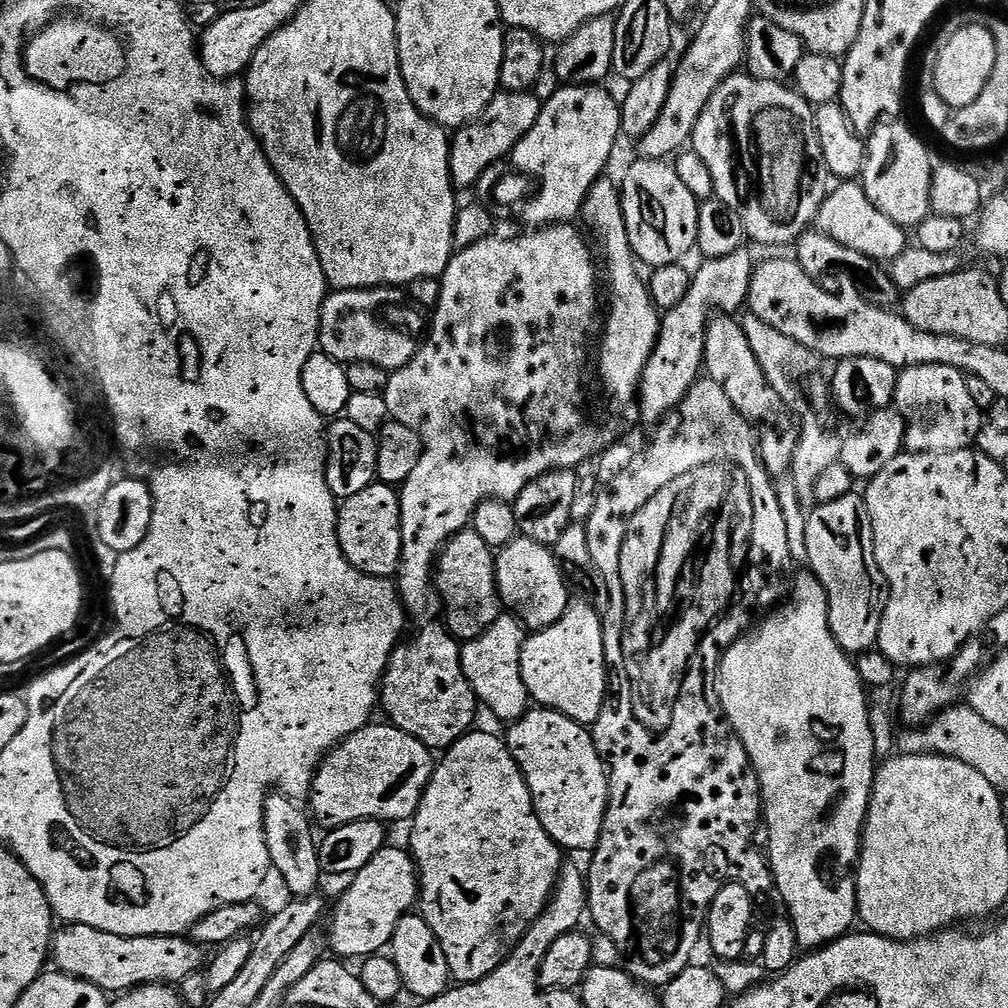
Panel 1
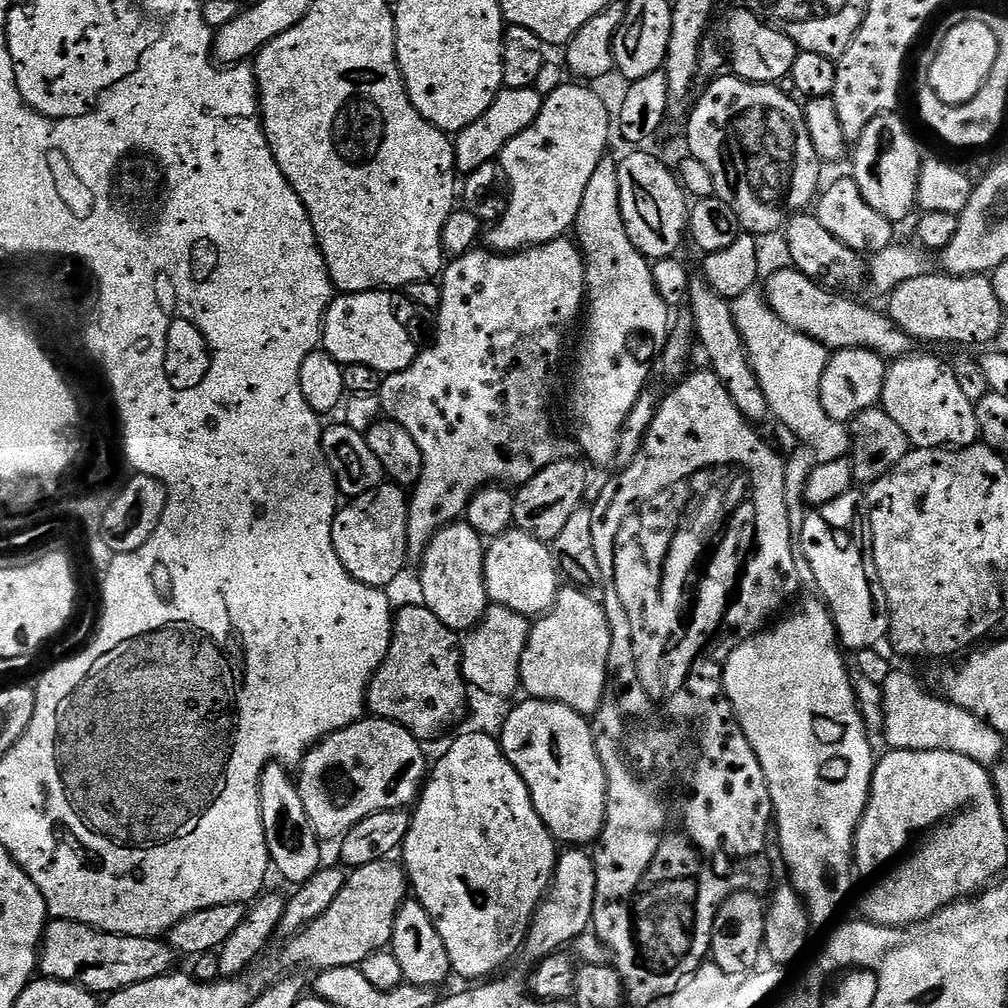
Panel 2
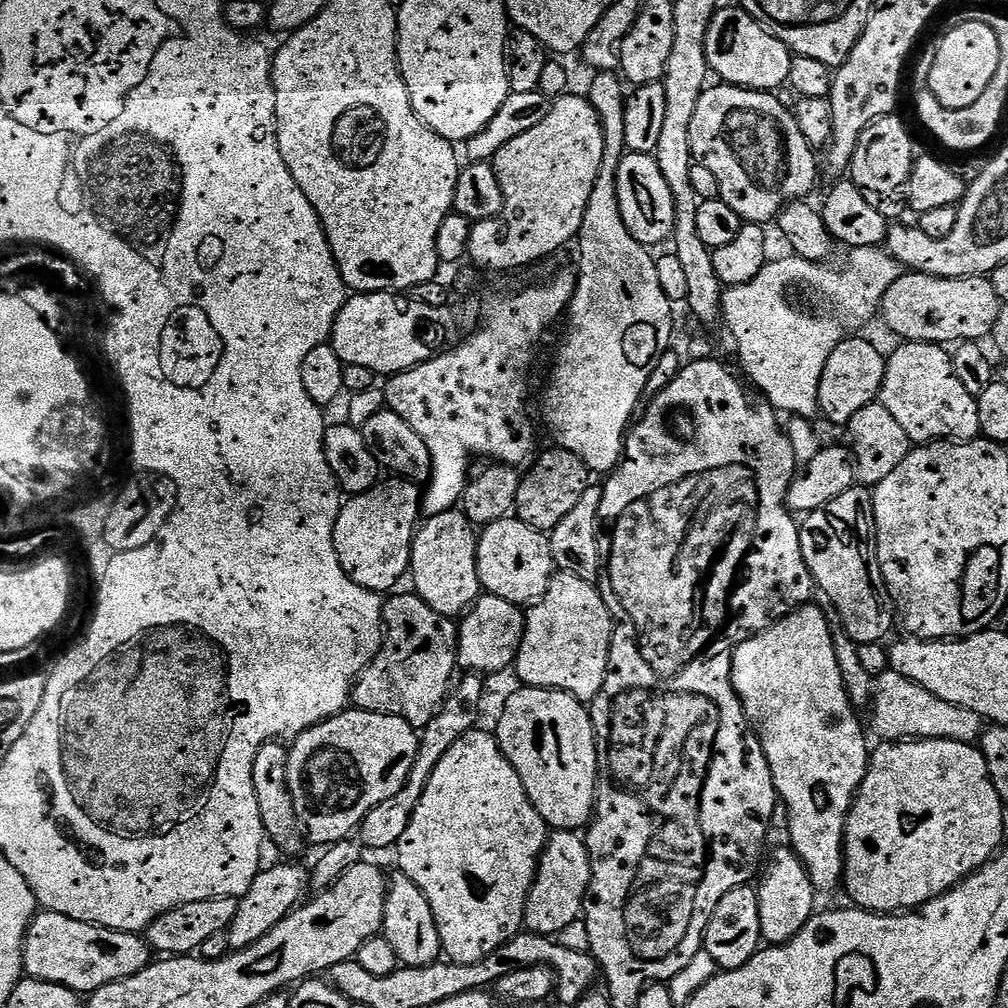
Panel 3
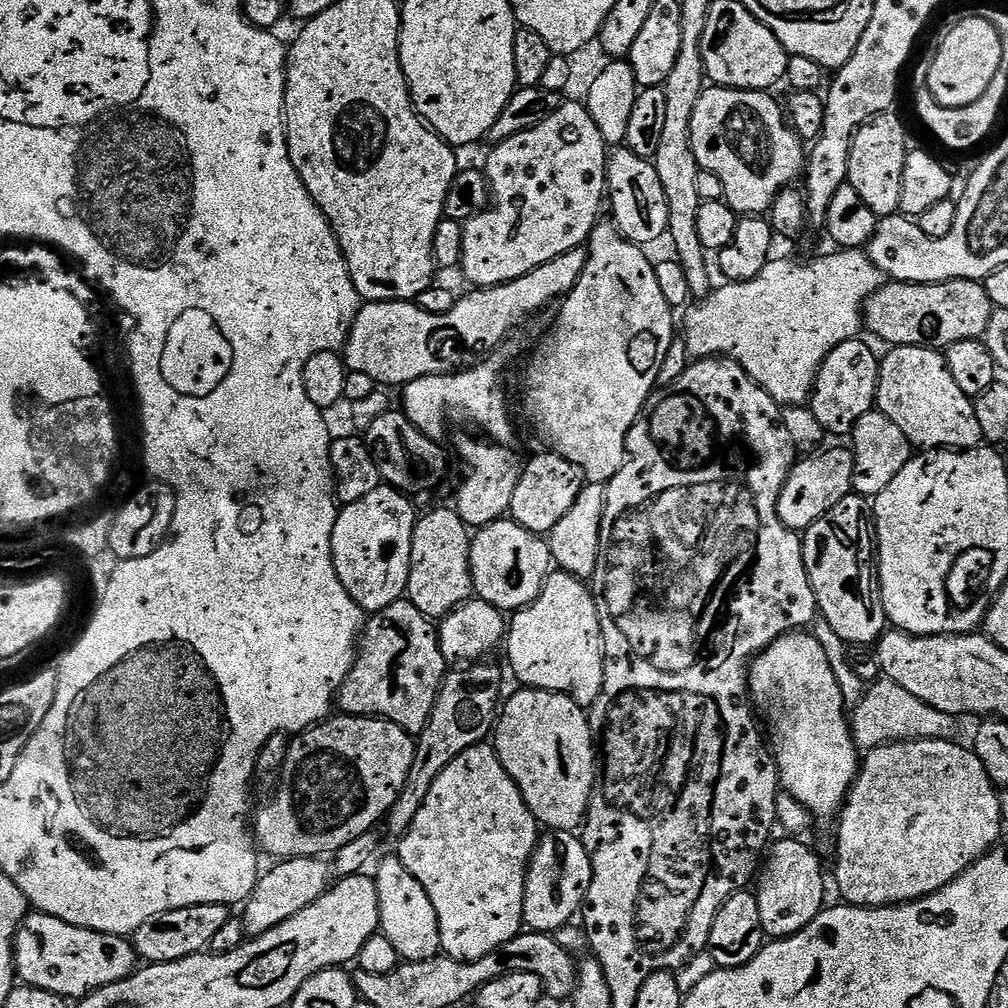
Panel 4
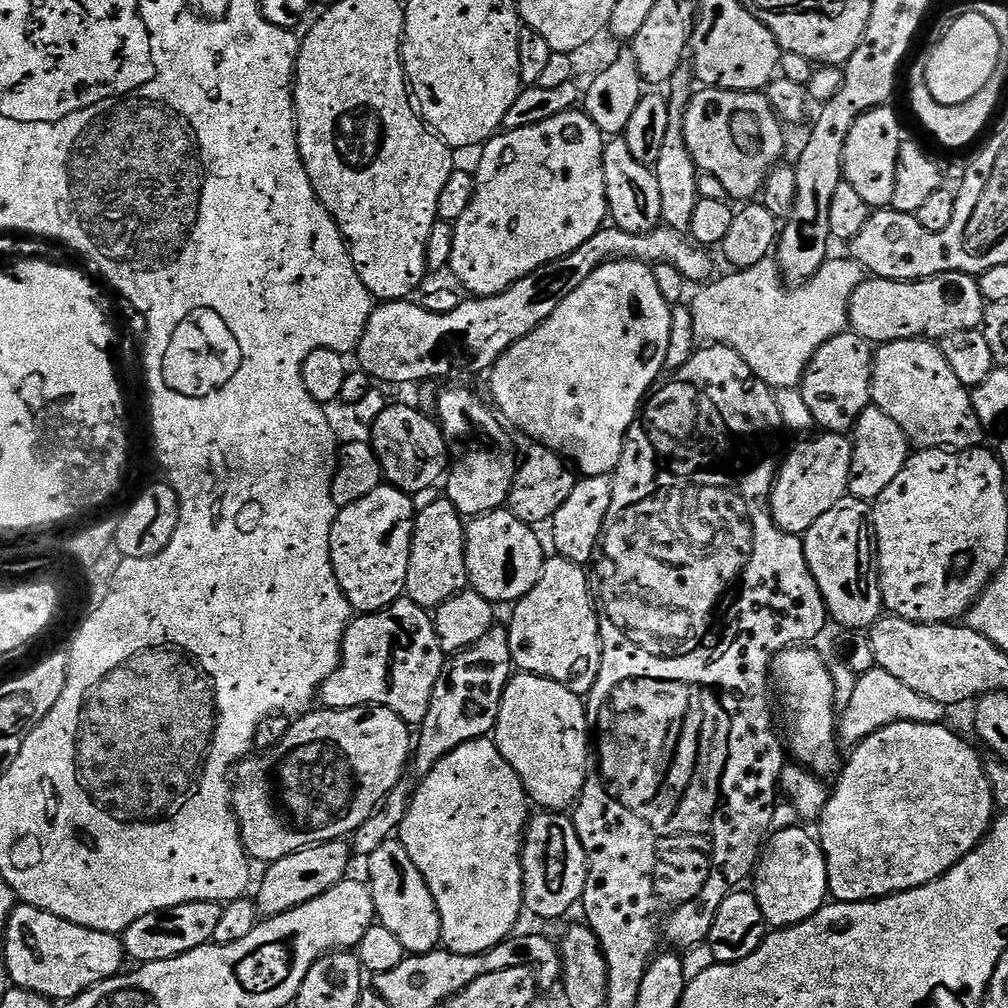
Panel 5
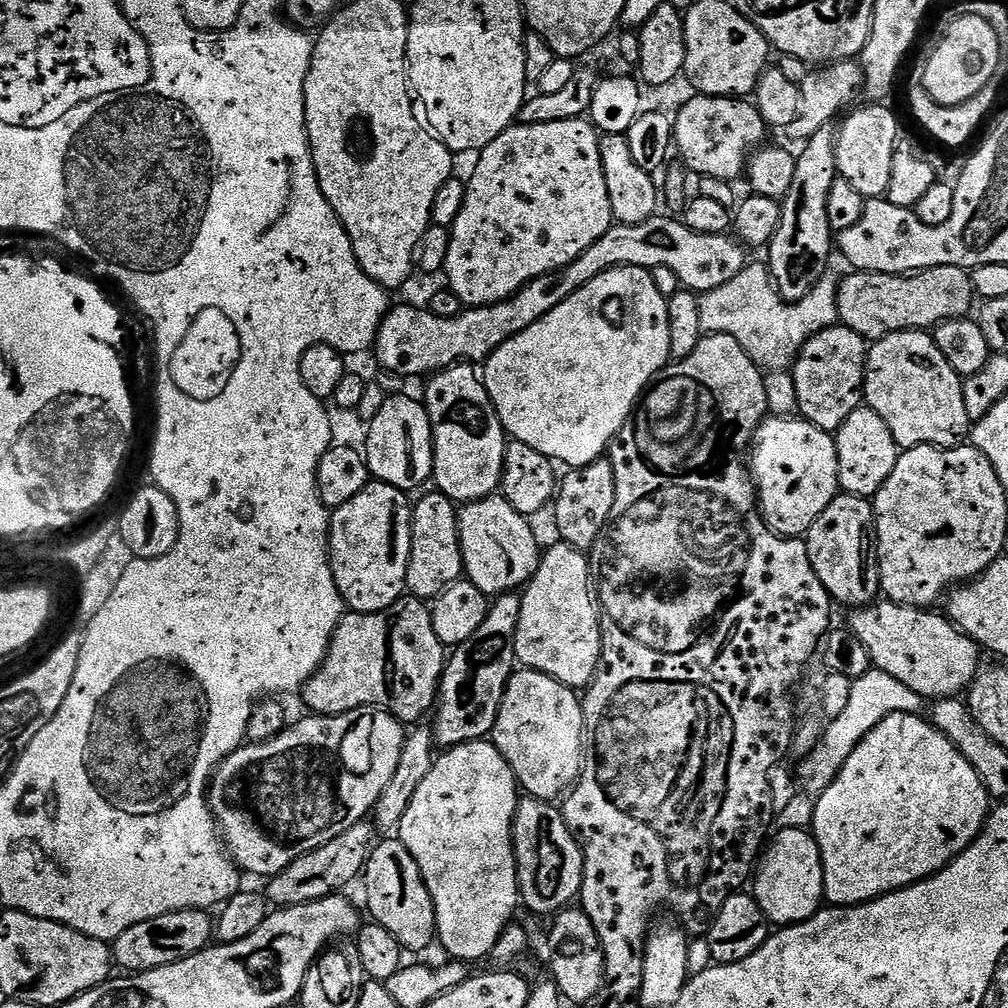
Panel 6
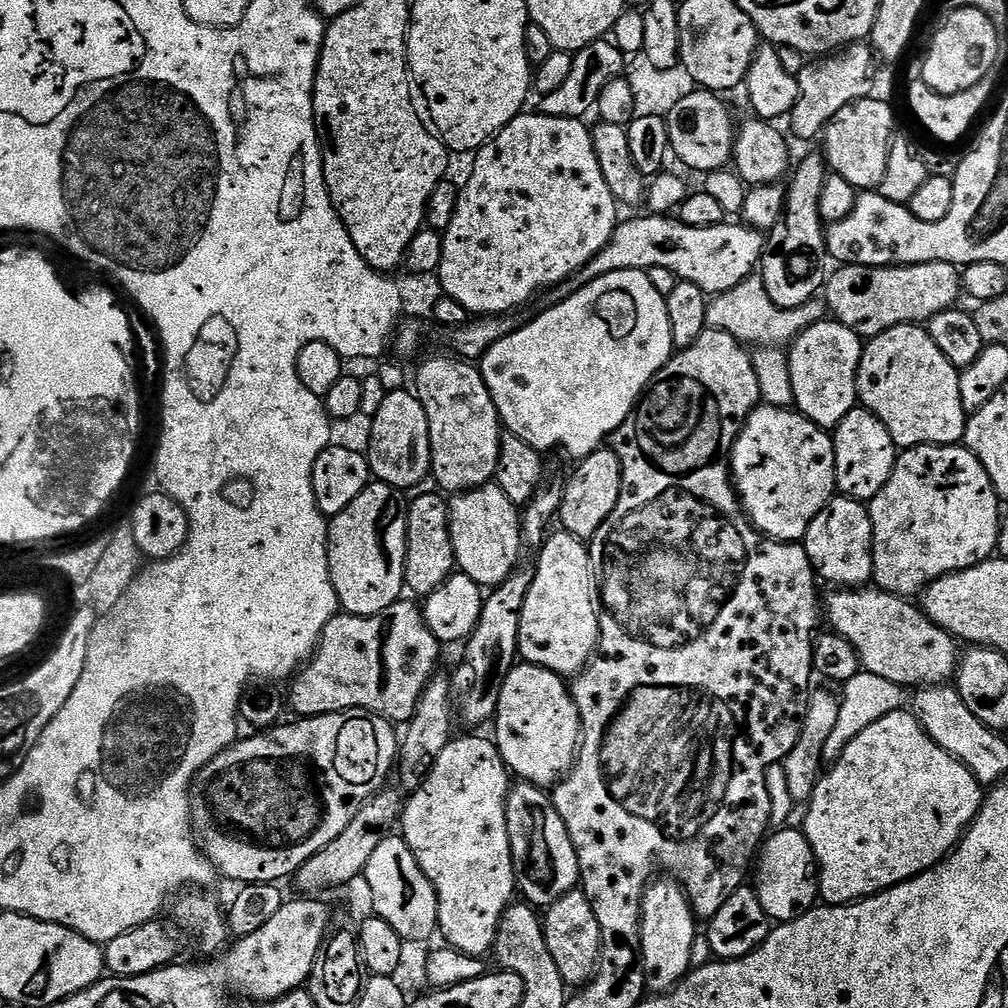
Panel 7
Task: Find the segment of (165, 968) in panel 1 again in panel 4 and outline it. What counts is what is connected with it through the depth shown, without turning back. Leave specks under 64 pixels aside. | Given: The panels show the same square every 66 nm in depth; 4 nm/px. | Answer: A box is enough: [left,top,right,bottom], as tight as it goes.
[14,911,138,998]

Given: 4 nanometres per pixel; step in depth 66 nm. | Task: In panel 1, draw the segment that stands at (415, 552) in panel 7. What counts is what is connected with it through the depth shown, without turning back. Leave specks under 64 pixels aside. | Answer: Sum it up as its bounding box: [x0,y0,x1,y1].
[434,526,502,642]

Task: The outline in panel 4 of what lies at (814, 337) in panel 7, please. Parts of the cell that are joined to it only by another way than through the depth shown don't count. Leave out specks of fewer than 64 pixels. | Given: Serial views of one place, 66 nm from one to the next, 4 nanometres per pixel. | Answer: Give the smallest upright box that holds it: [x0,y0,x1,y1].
[810,338,880,437]

